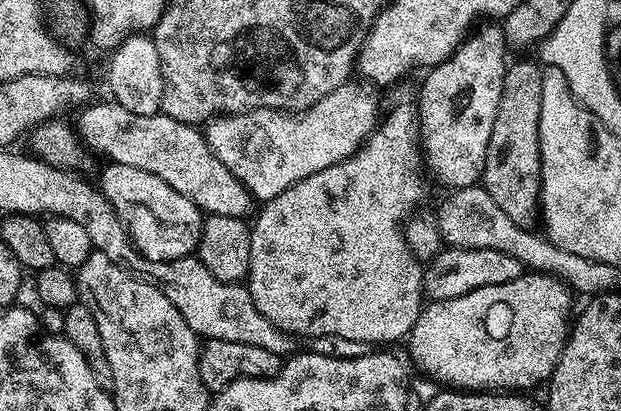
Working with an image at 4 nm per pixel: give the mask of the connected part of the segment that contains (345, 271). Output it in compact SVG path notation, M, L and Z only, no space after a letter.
M413 103L394 104L390 113L383 115L378 121L372 135L364 141L358 151L353 152L346 160L336 162L284 190L276 198L265 201L261 205L262 213L255 215L250 230L250 274L248 287L252 294L252 302L256 302L256 310L268 318L280 330L290 333L295 338L301 336L314 336L313 338L329 338L339 336L345 340L355 340L363 346L390 346L393 340L405 341L409 337L416 318L424 307L424 293L422 291L423 265L412 254L403 231L408 217L415 211L414 208L426 196L427 177L421 176L418 171L423 171L424 157L418 130L418 109Z

